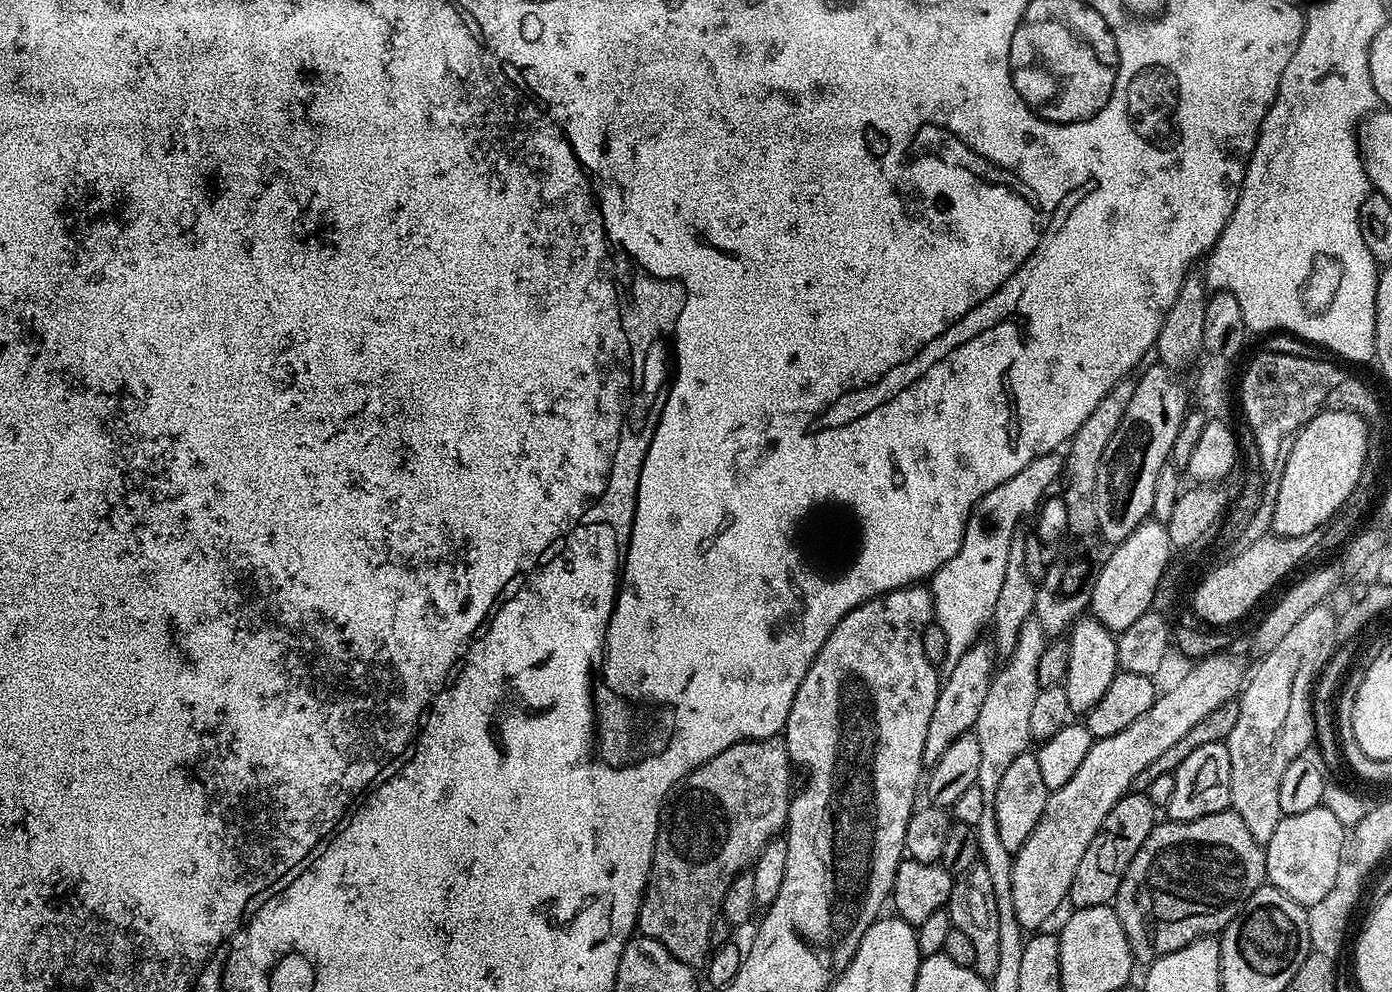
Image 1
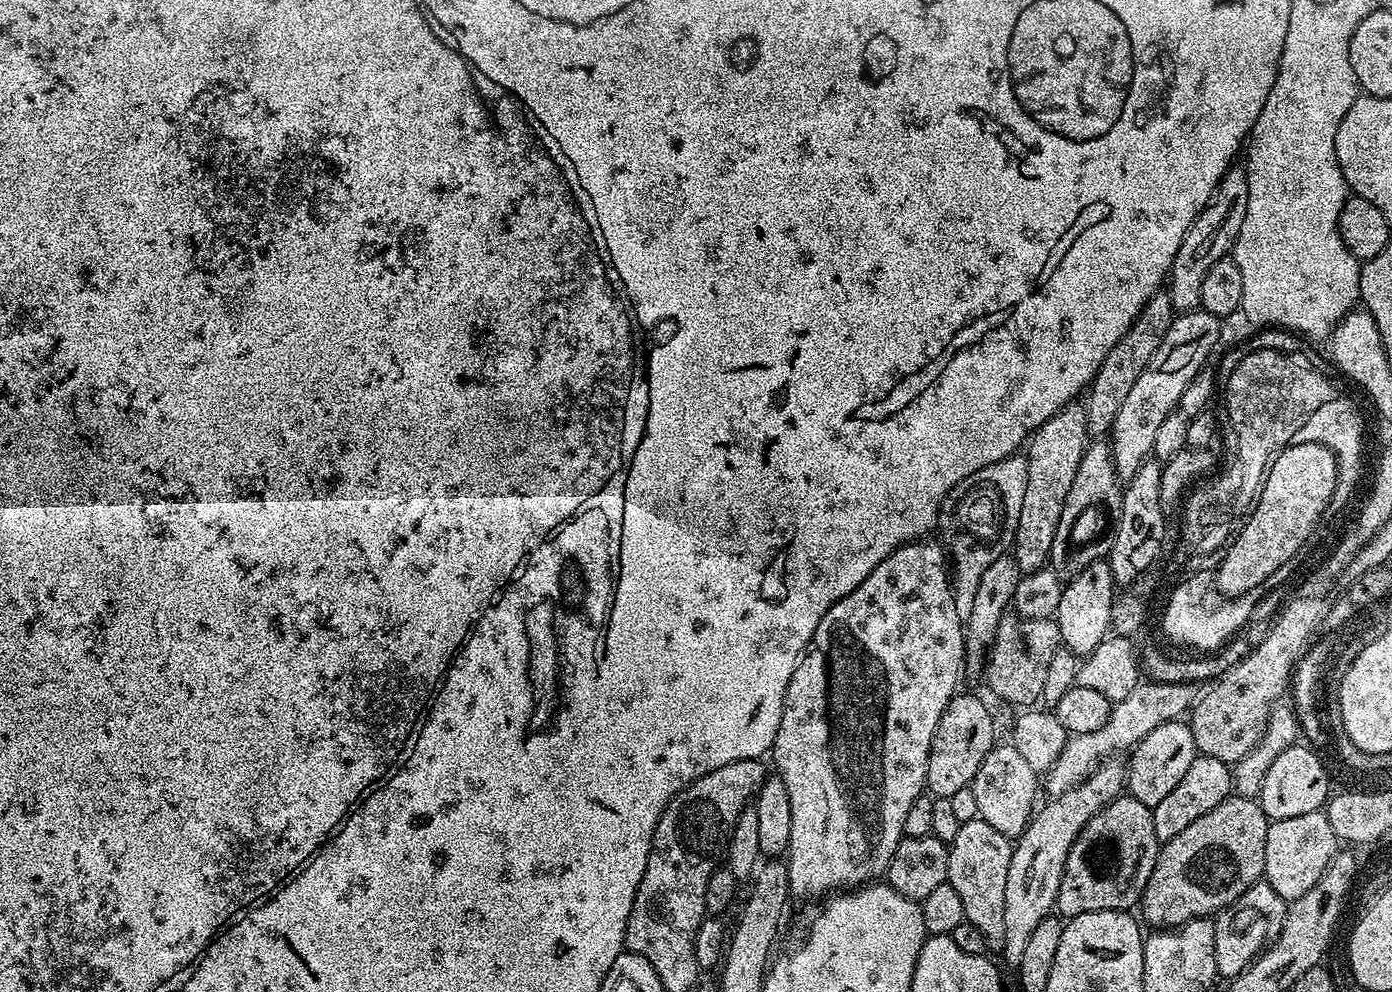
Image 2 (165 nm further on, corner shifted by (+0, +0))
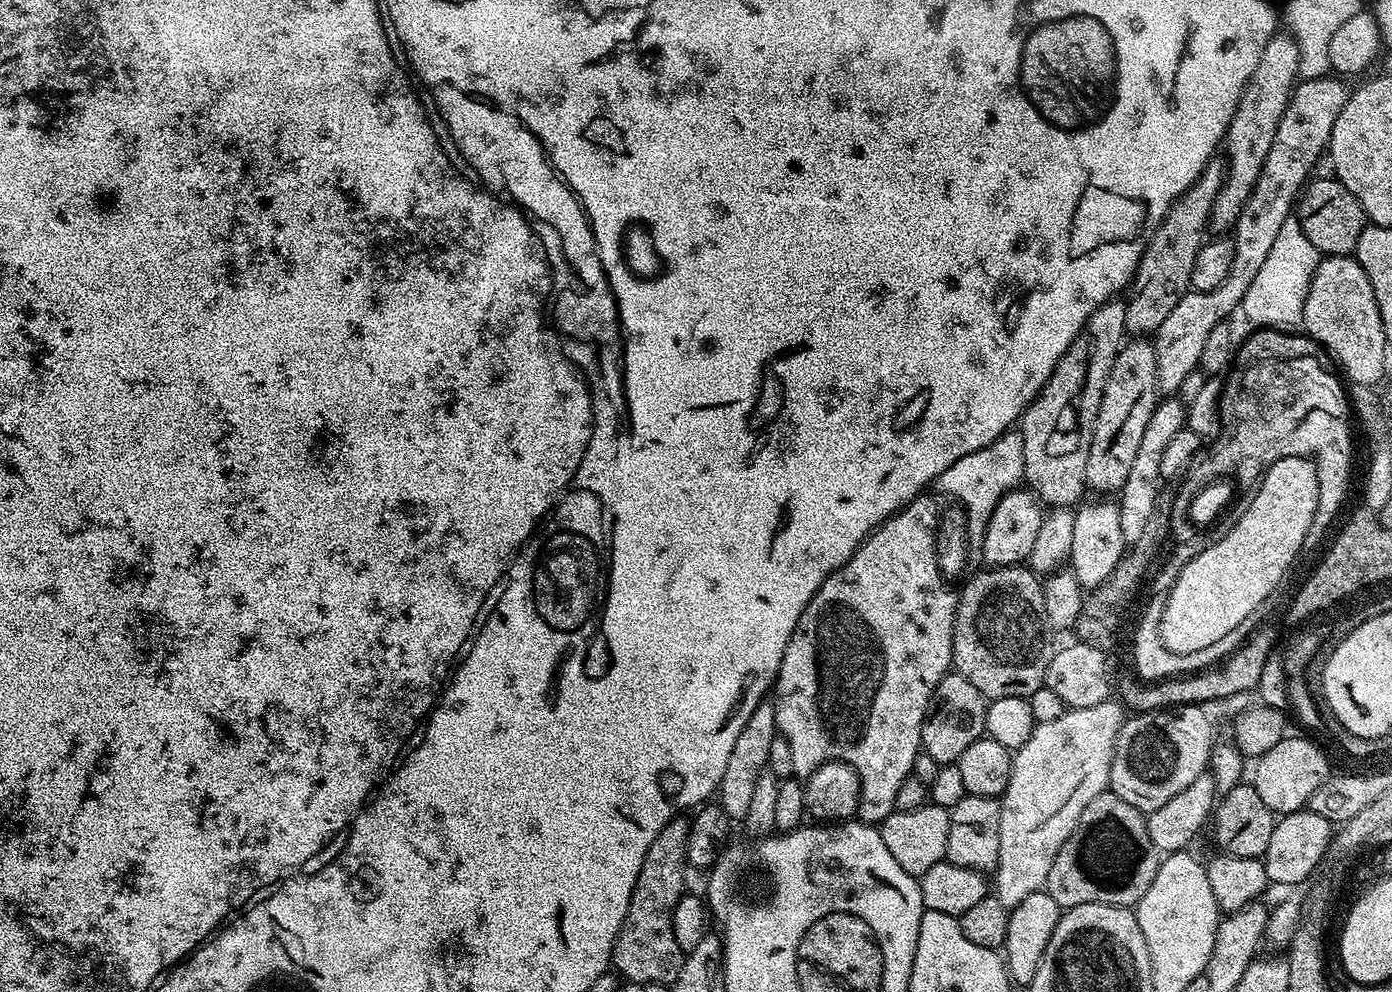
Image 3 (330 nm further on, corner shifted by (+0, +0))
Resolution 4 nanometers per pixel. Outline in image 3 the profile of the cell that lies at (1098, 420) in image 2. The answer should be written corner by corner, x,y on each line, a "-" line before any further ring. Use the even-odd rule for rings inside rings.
1223,159
1209,160
1200,177
1172,203
1164,221
1147,237
1144,253
1140,256
1140,265
1136,268
1126,296
1124,326
1133,337
1155,334
1162,322
1166,322
1166,317
1174,311
1174,306
1178,306
1178,302
1190,291
1194,258
1202,243
1200,234
1204,228
1206,230
1209,227
1210,210
1224,181
1225,171
1226,164

